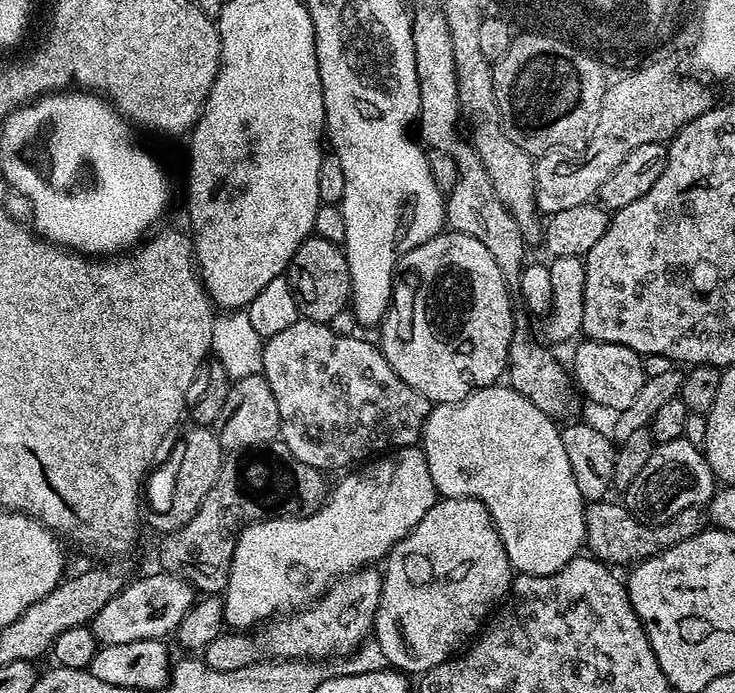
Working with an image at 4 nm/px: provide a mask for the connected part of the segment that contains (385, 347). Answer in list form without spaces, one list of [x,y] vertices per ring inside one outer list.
[[[441,231],[440,235],[422,242],[422,246],[414,246],[414,250],[400,259],[392,278],[388,313],[378,325],[378,347],[394,374],[433,405],[458,402],[479,388],[491,388],[505,375],[514,327],[511,299],[502,270],[498,270],[490,250],[486,250],[482,242],[472,240],[470,234]]]

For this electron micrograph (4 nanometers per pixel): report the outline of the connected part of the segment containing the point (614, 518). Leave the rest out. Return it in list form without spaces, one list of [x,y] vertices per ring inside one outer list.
[[[605,498],[589,503],[584,509],[587,551],[609,566],[635,566],[641,560],[662,554],[662,550],[670,550],[670,546],[678,546],[678,542],[686,542],[686,538],[694,538],[694,534],[706,528],[706,512],[700,506],[687,508],[674,514],[674,518],[651,524],[632,515],[623,503],[611,504],[610,501]]]

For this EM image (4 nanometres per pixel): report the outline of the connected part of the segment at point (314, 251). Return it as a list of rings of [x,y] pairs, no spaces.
[[[315,234],[309,236],[298,246],[286,275],[303,319],[328,324],[343,308],[345,311],[349,307],[352,298],[350,266],[341,245]]]

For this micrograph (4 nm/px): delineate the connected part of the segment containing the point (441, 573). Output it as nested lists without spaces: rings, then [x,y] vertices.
[[[445,496],[437,499],[436,504],[430,506],[430,510],[426,510],[426,518],[422,518],[422,522],[418,522],[418,526],[414,526],[414,530],[406,538],[402,538],[389,550],[382,564],[382,575],[384,581],[382,582],[382,594],[380,595],[378,610],[376,611],[374,642],[382,650],[382,654],[388,659],[389,665],[393,669],[405,674],[413,674],[412,672],[423,674],[429,672],[434,666],[446,662],[451,656],[457,655],[485,627],[486,621],[493,615],[494,609],[507,597],[512,587],[514,569],[511,562],[506,558],[506,550],[502,546],[502,538],[498,534],[498,530],[494,526],[494,522],[482,501],[466,498],[465,496],[462,498]]]

